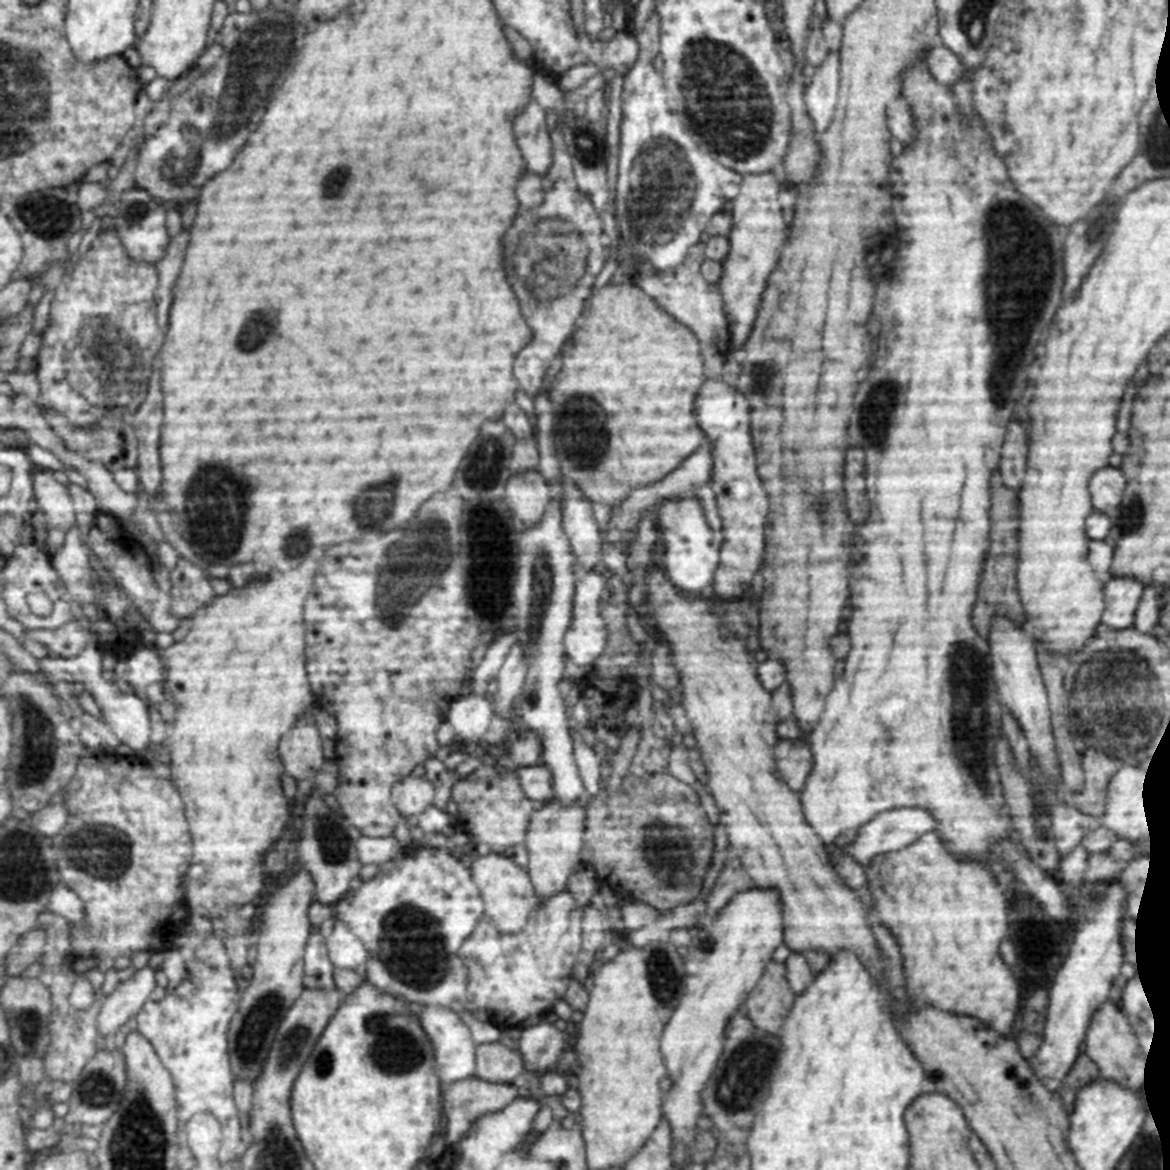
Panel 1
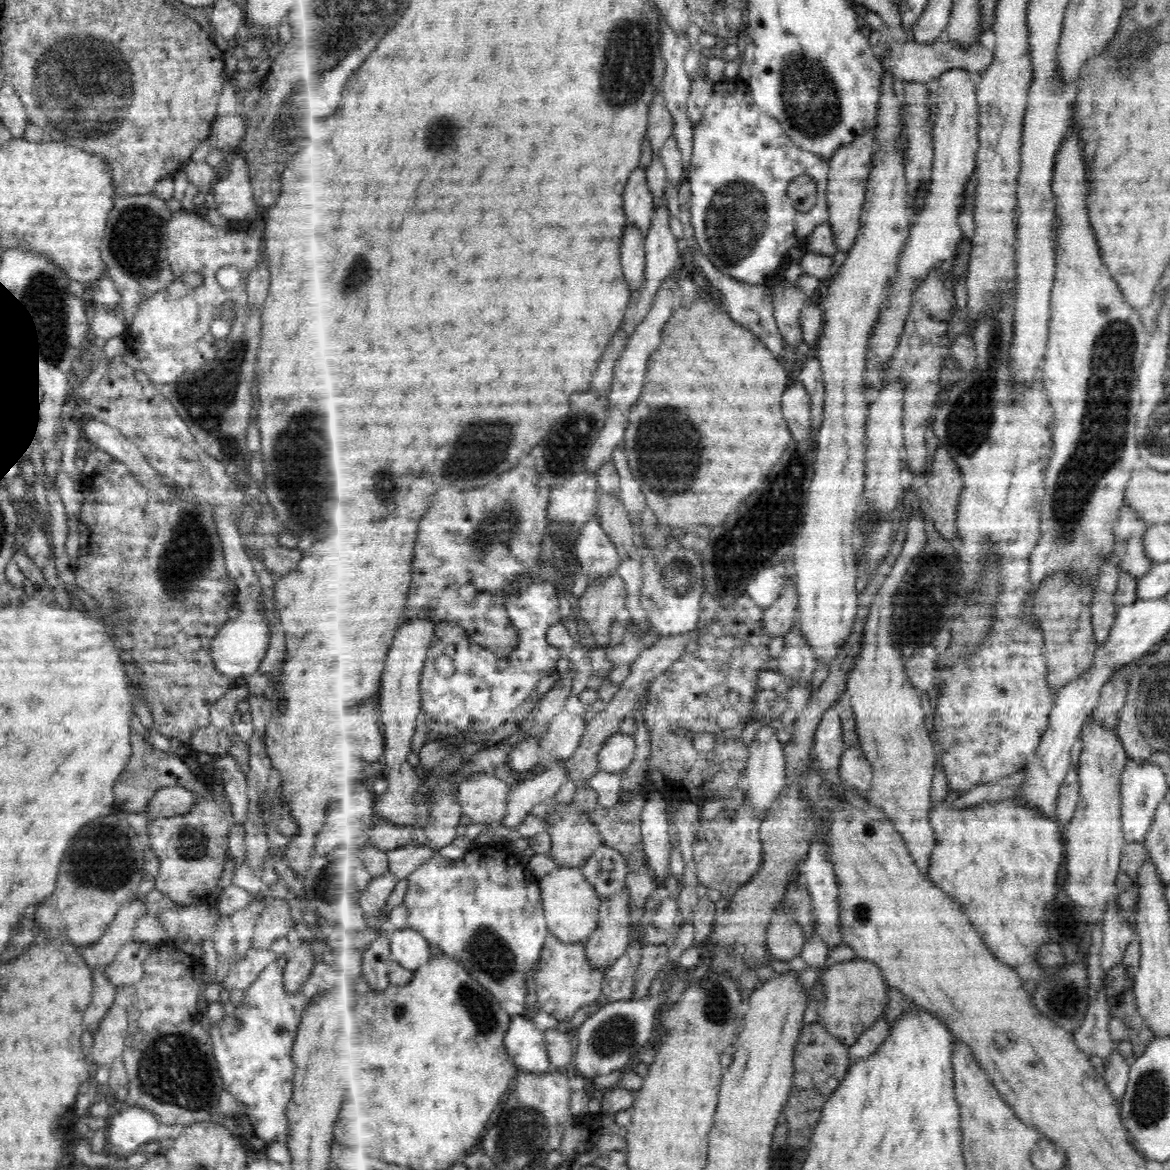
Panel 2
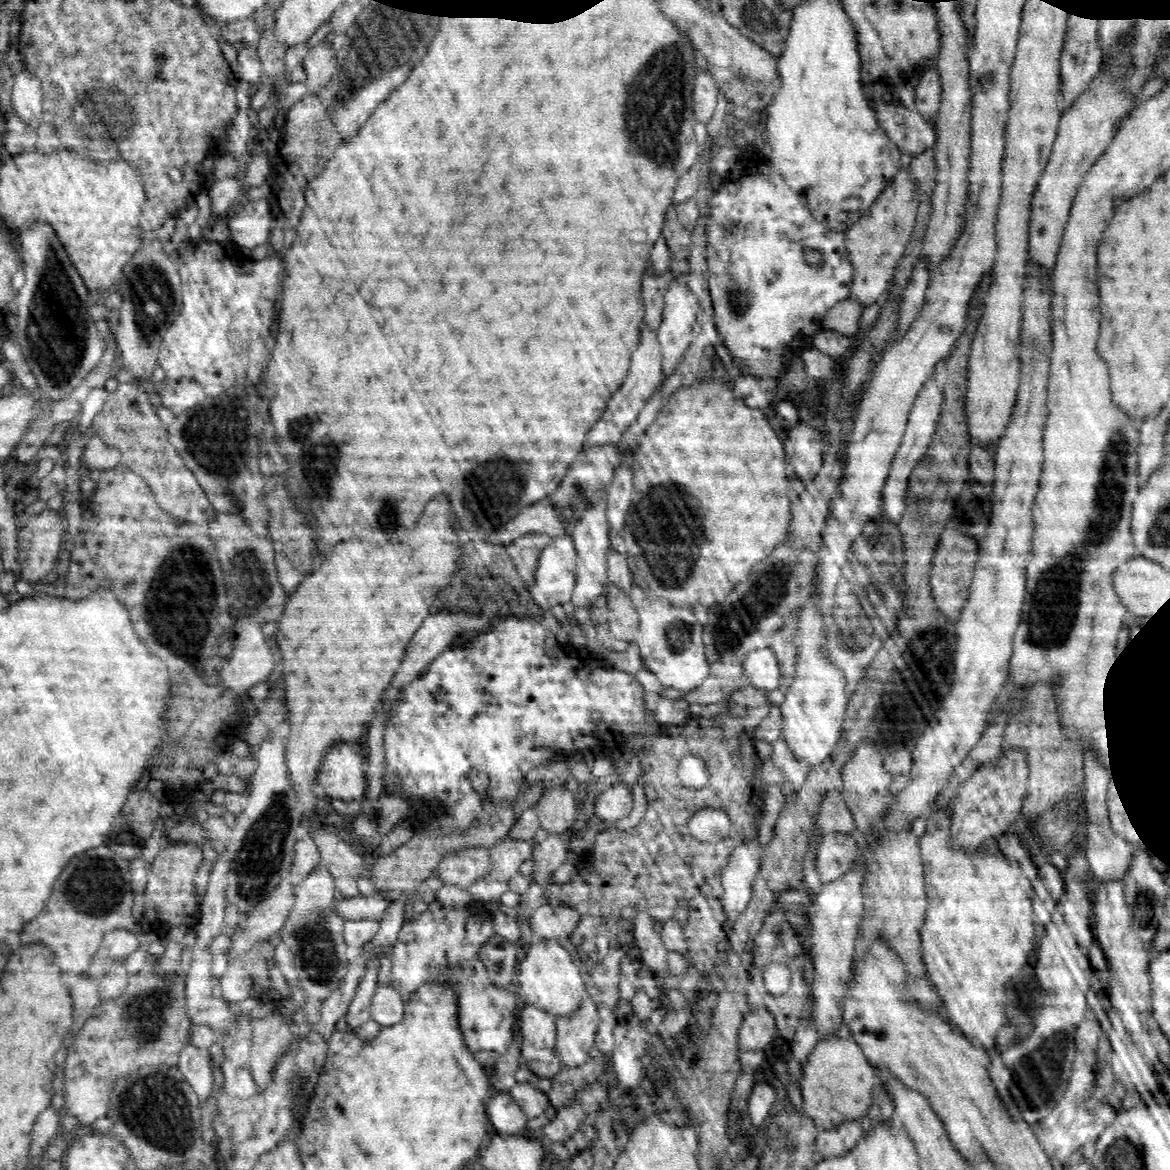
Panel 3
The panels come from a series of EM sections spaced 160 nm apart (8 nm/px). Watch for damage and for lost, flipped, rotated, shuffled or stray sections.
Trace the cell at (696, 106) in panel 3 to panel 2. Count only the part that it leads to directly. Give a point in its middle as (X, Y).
(674, 8)

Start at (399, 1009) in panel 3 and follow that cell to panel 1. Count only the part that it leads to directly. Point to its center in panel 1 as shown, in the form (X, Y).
(347, 950)

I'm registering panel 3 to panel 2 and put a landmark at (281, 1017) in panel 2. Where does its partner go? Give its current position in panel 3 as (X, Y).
(256, 1052)

